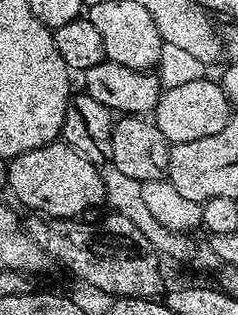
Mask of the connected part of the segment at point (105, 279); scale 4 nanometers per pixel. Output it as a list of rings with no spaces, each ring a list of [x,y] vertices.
[[[116,214],[115,229],[118,235],[131,243],[131,251],[123,252],[116,265],[115,262],[103,259],[89,249],[89,237],[84,230],[83,221],[76,218],[46,217],[44,215],[30,216],[27,228],[30,235],[39,243],[46,254],[65,265],[77,278],[89,284],[90,288],[99,289],[114,297],[143,297],[153,299],[160,296],[165,289],[163,277],[157,269],[160,254],[153,244],[143,235],[139,227],[131,219]]]

